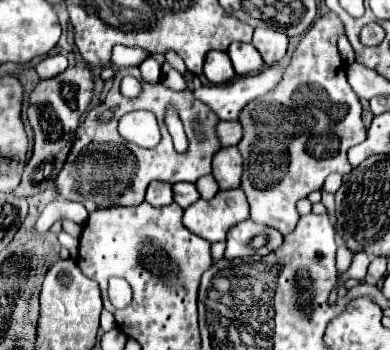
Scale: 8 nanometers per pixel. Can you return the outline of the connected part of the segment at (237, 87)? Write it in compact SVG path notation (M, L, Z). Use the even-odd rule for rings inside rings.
M281 64L267 66L257 74L239 76L227 84L219 86L199 86L193 90L195 98L205 102L221 120L237 120L239 110L267 90L275 88L283 74Z

